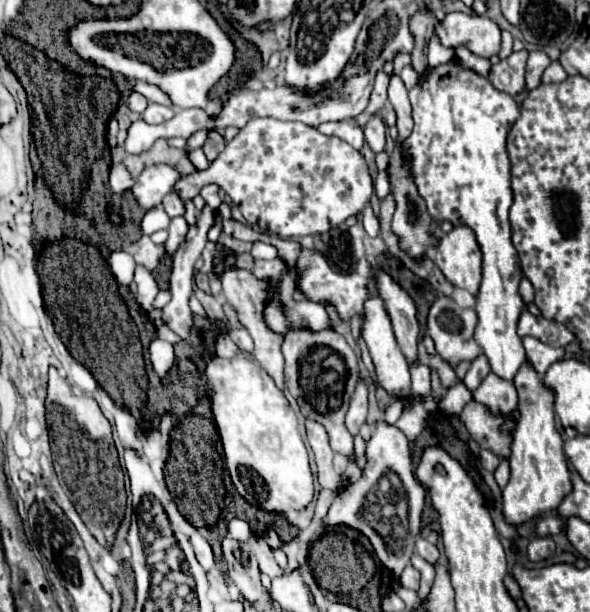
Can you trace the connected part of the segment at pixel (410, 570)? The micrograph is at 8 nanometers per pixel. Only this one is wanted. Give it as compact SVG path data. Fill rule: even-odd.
M406 566L402 576L400 576L400 584L410 588L410 590L418 590L418 584L420 584L420 572L414 568L414 566Z

